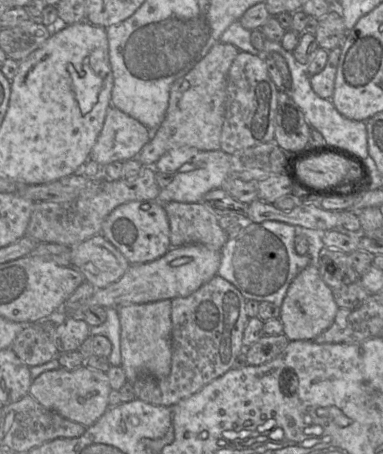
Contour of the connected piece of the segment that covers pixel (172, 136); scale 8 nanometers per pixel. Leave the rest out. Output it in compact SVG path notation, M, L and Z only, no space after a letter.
M218 41L190 72L172 85L166 116L137 156L143 166L154 166L165 153L177 148L221 150L228 74L239 51L233 44Z

